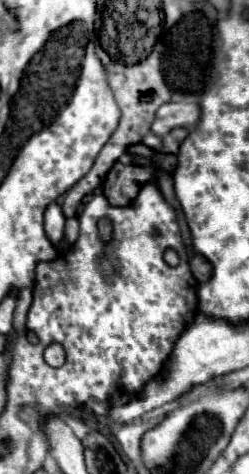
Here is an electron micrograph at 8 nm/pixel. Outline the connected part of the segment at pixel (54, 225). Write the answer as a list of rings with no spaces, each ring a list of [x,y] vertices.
[[[49,203],[45,209],[45,233],[53,245],[57,245],[63,239],[63,225],[65,225],[65,215],[57,203]]]

